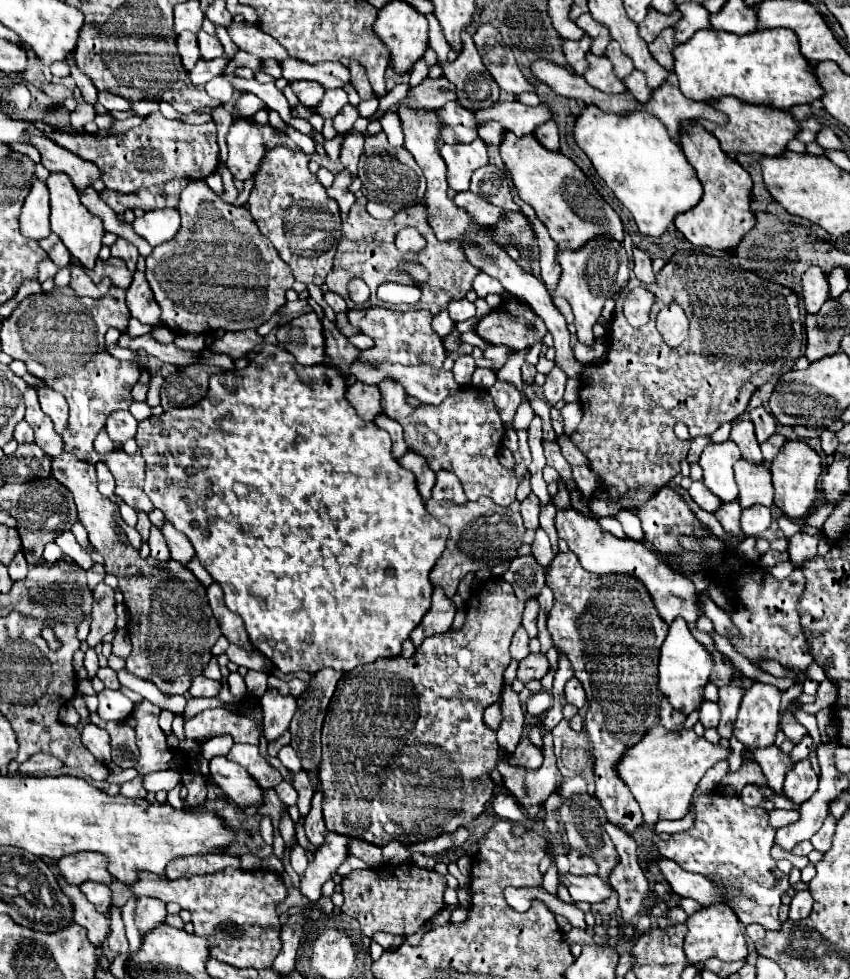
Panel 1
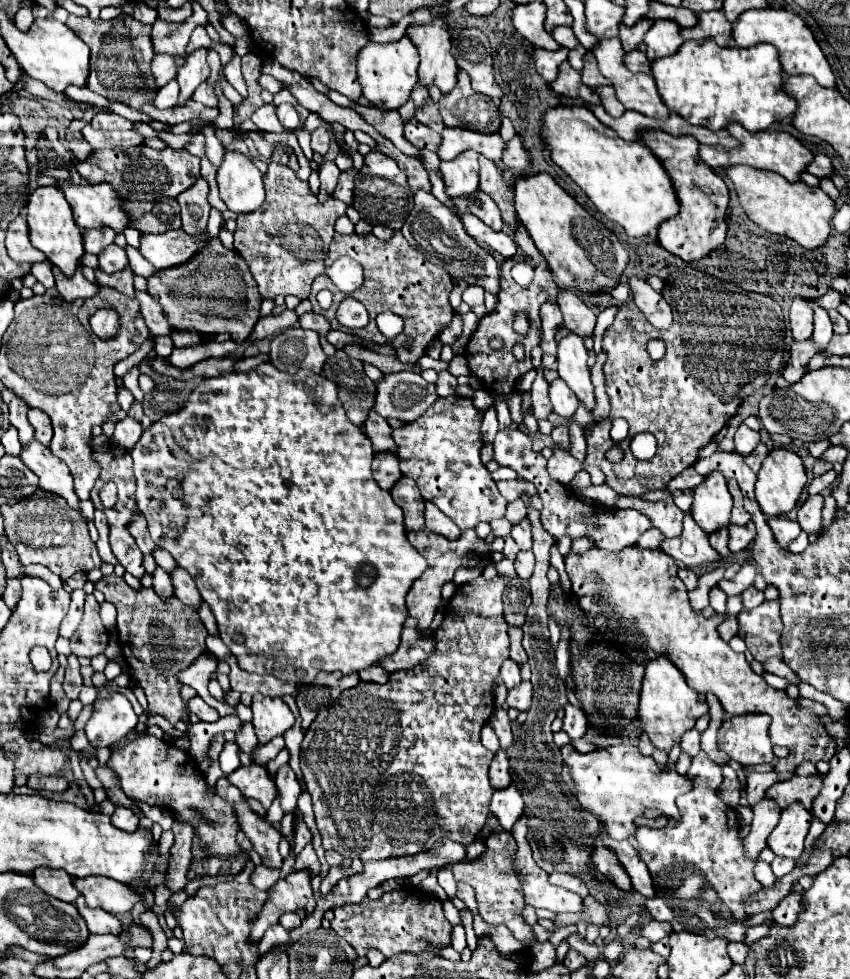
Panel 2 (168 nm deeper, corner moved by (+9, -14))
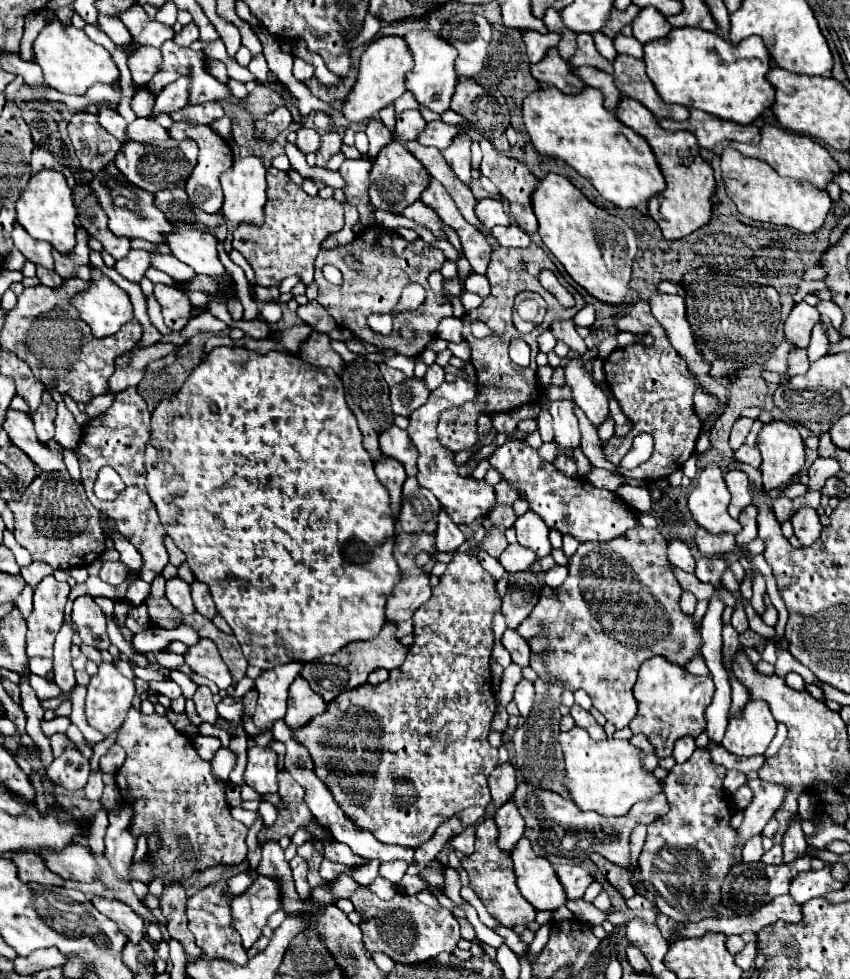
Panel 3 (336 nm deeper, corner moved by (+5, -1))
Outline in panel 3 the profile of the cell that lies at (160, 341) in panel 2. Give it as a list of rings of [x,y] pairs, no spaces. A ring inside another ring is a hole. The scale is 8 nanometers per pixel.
[[[204,312],[198,317],[191,318],[187,325],[180,331],[181,336],[190,339],[197,334],[218,334],[228,326],[209,312]]]

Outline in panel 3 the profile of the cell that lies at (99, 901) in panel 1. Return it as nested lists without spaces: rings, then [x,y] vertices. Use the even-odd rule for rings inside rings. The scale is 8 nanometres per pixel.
[[[94,896],[94,898],[92,898],[92,904],[94,904],[102,914],[106,914],[110,920],[114,920],[114,922],[118,924],[118,928],[128,936],[130,942],[140,942],[140,940],[146,936],[142,918],[140,918],[128,904],[124,904],[124,902],[120,902],[120,900],[100,898],[100,896]]]

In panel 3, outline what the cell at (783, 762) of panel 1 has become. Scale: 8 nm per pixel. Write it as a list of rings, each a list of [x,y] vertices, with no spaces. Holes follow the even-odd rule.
[[[754,834],[746,844],[744,844],[744,848],[742,848],[742,858],[744,858],[744,862],[758,862],[760,858],[762,858],[762,854],[764,854],[764,850],[762,850],[762,834]]]

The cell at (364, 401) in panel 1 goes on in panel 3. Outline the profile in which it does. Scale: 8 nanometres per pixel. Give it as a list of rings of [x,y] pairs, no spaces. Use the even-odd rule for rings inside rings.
[[[392,424],[388,430],[384,430],[378,436],[378,440],[380,440],[380,450],[386,456],[402,462],[408,476],[416,476],[416,446],[410,444],[406,430]]]

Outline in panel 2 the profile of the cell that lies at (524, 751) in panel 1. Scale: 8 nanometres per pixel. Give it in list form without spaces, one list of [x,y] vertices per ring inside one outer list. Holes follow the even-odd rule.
[[[514,783],[510,787],[506,787],[504,791],[494,791],[492,803],[490,803],[490,813],[498,819],[498,823],[502,825],[504,831],[510,831],[512,825],[516,823],[516,819],[520,819],[520,815],[524,815],[524,799]]]

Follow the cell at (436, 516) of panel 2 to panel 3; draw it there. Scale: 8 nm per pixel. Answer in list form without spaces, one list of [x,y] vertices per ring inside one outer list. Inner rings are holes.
[[[442,506],[440,516],[438,516],[438,528],[436,528],[436,544],[440,546],[440,552],[454,552],[464,540],[466,536],[458,528],[458,524],[452,522],[452,518]]]

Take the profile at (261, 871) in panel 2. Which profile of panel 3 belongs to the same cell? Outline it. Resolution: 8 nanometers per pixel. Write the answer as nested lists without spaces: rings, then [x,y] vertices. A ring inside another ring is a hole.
[[[244,870],[244,872],[240,872],[240,874],[236,874],[236,876],[232,876],[232,878],[228,880],[228,892],[230,892],[230,894],[242,894],[242,892],[248,890],[248,886],[250,886],[252,882],[254,882],[252,872],[250,872],[250,870]]]

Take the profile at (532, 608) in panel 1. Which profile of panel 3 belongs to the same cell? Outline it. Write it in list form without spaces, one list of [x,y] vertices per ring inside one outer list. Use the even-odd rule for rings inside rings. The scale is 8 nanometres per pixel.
[[[508,628],[502,636],[502,646],[510,652],[512,656],[512,662],[516,662],[518,666],[528,666],[530,662],[530,646],[528,642],[524,642],[524,638],[514,630],[514,628]]]

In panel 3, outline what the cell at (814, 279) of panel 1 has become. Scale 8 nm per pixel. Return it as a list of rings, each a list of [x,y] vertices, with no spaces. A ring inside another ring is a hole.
[[[798,302],[792,308],[792,312],[784,324],[784,332],[786,332],[788,342],[792,342],[798,348],[806,348],[810,342],[812,326],[818,320],[820,320],[820,312],[816,310],[816,306],[810,306],[806,302]]]

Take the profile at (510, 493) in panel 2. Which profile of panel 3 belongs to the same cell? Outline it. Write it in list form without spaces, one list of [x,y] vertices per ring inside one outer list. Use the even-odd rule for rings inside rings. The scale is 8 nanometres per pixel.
[[[500,480],[496,484],[496,498],[498,498],[498,504],[514,504],[520,498],[520,490],[508,480]]]

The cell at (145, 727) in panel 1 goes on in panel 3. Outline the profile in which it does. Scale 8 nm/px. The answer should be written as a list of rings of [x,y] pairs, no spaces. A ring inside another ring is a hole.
[[[136,708],[128,712],[124,726],[120,728],[118,740],[126,750],[126,762],[118,770],[120,774],[120,794],[134,808],[132,832],[140,836],[140,832],[160,832],[162,834],[162,850],[156,854],[156,862],[160,866],[176,866],[188,868],[188,876],[192,870],[202,870],[214,864],[240,864],[246,858],[246,832],[248,828],[234,820],[230,814],[230,806],[226,800],[228,784],[212,774],[212,764],[202,760],[192,746],[192,740],[178,732],[166,716],[158,714],[142,714]]]

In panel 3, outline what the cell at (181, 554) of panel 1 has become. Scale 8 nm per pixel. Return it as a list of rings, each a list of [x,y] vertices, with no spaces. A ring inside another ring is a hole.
[[[194,580],[190,584],[190,590],[192,590],[192,600],[194,600],[194,606],[196,606],[196,612],[200,612],[202,616],[212,620],[214,614],[216,614],[216,608],[214,608],[208,586],[204,582],[200,582],[200,580]]]

